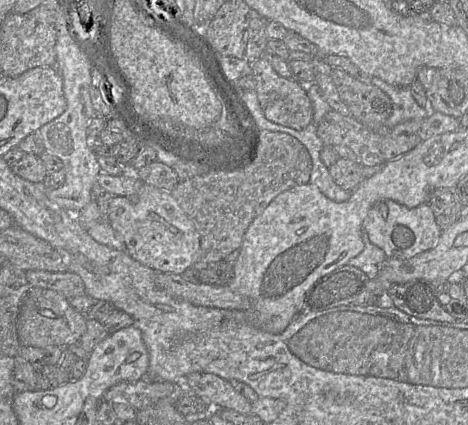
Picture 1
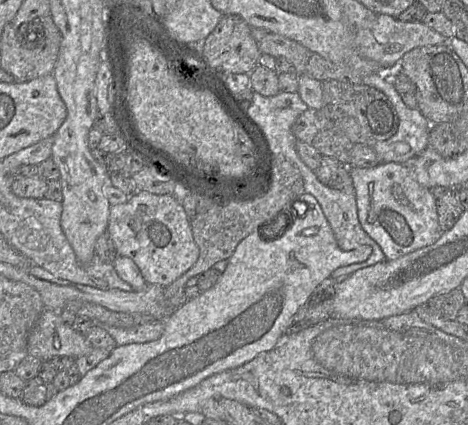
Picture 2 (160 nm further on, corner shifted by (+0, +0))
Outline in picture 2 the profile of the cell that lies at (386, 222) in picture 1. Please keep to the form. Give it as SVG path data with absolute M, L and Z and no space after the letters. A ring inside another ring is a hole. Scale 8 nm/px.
M390 162L370 168L347 168L353 181L360 225L380 247L386 260L395 260L440 238L442 231L434 196L417 182L409 165Z

